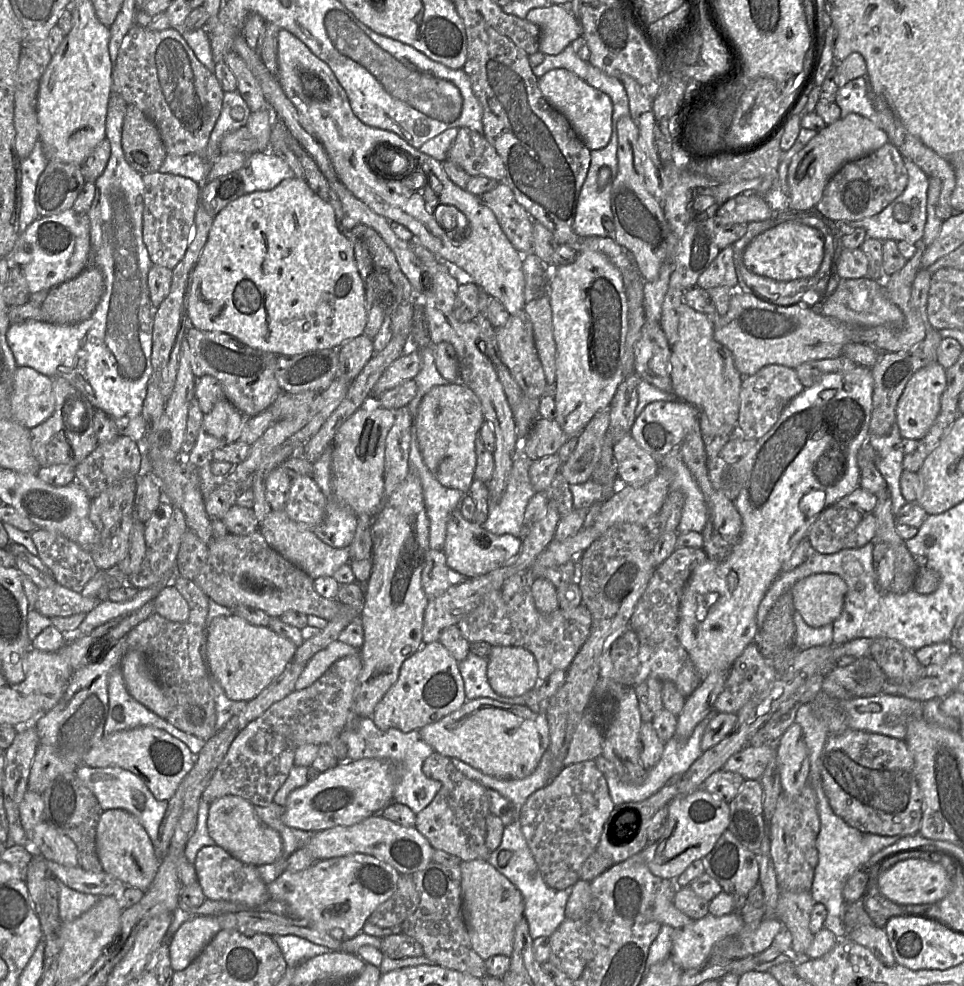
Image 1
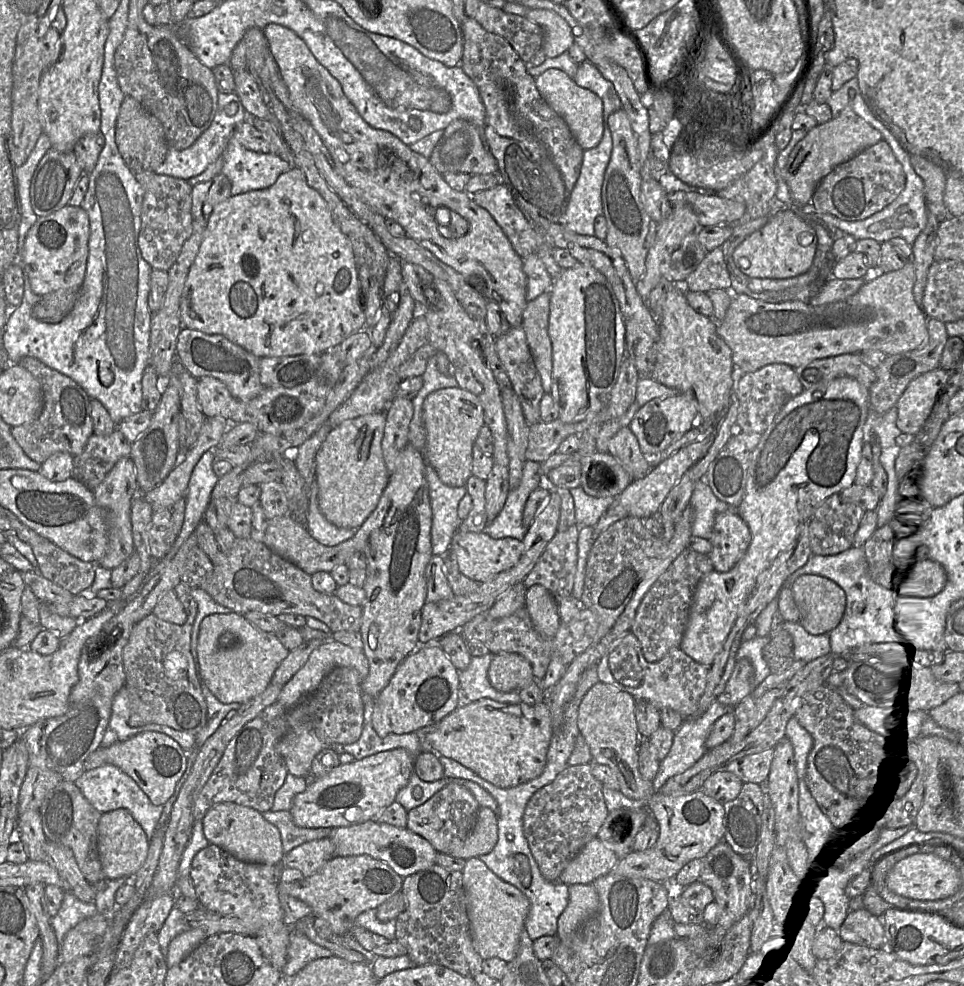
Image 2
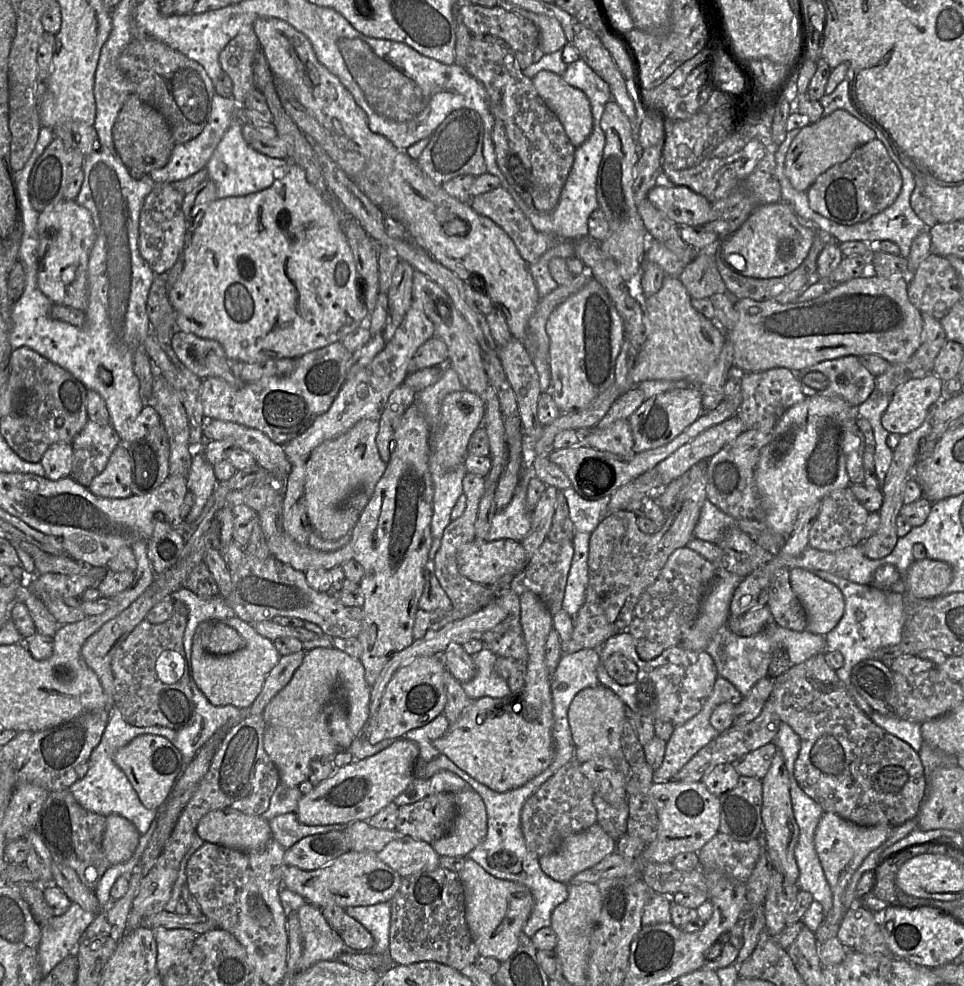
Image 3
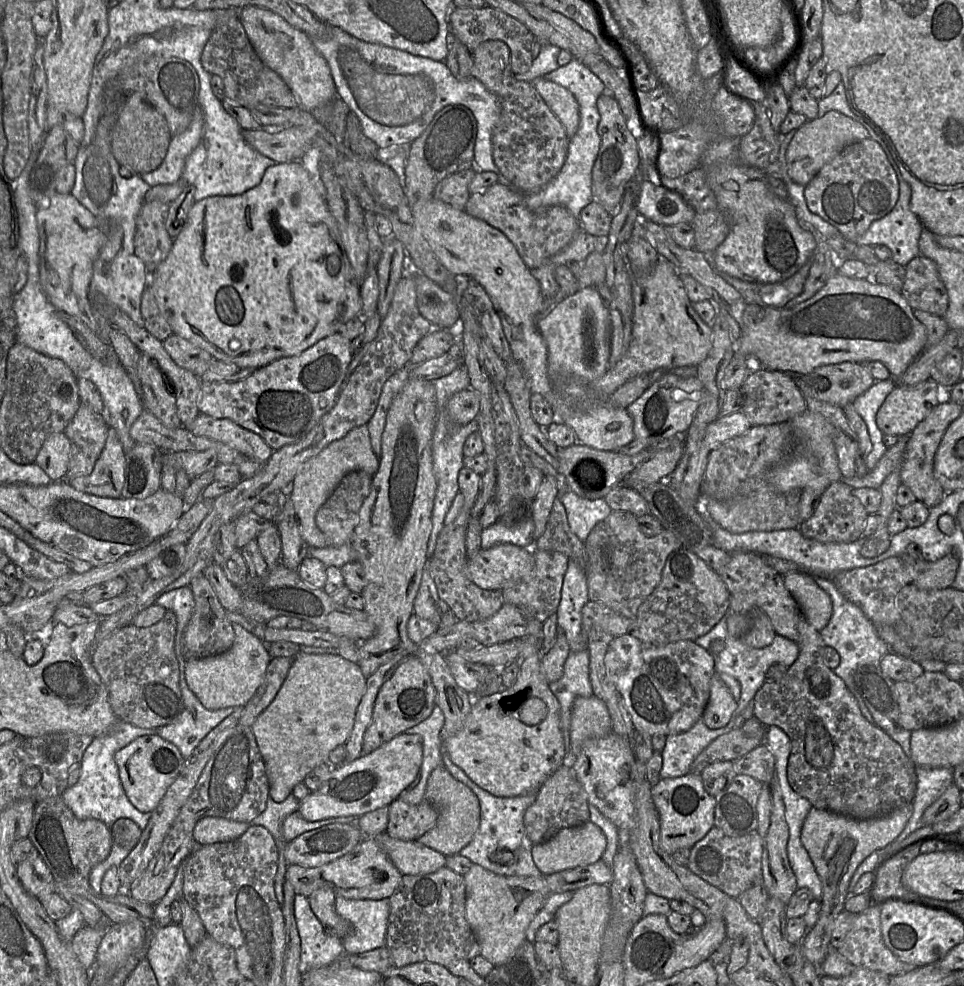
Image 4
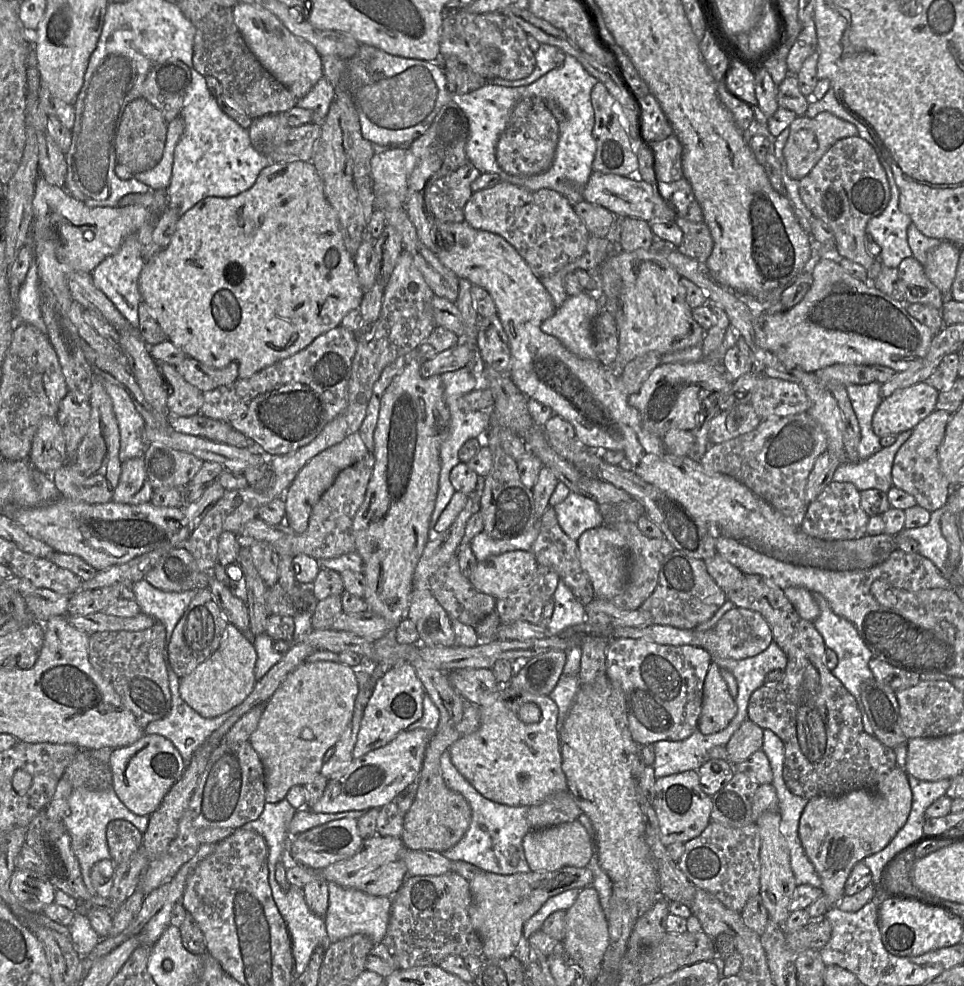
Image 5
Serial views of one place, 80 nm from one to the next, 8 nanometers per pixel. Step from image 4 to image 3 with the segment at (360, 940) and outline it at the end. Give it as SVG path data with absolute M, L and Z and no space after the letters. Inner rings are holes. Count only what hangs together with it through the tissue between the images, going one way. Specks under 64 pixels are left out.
M382 902L368 906L353 906L345 908L348 916L365 927L374 939L371 949L357 949L357 954L389 953L389 933L391 920L391 903Z

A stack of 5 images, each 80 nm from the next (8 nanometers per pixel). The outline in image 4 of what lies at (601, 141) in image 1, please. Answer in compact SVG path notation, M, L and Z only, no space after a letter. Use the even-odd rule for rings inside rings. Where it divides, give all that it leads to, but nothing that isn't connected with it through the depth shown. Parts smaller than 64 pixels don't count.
M544 77L533 82L538 94L563 125L568 138L575 135L579 127L579 105L571 92L566 88L547 80Z

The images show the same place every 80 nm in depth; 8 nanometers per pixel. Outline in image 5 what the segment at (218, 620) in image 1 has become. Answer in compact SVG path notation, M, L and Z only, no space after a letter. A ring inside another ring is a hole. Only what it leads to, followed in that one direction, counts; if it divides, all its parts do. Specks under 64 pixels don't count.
M228 623L218 649L190 674L180 679L181 698L203 718L214 718L239 705L256 684L257 652L254 644L233 624Z

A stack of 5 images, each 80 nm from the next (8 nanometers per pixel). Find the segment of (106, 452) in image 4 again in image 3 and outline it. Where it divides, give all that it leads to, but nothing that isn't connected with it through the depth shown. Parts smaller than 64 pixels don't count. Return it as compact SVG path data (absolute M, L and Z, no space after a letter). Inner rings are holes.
M119 444L112 452L105 469L87 487L95 496L122 499L132 495L132 469L127 446Z

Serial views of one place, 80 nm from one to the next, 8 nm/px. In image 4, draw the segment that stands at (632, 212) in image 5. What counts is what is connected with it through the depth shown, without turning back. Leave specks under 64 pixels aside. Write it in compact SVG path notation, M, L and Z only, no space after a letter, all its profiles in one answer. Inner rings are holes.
M648 180L639 182L636 208L641 221L651 221L662 226L690 224L694 209L682 196Z

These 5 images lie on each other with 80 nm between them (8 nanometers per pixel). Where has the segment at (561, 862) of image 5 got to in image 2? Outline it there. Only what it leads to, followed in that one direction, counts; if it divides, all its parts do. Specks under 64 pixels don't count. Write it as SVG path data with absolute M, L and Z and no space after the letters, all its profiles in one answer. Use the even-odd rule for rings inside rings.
M595 837L567 865L559 881L567 885L591 884L595 879L611 872L618 860L607 845Z

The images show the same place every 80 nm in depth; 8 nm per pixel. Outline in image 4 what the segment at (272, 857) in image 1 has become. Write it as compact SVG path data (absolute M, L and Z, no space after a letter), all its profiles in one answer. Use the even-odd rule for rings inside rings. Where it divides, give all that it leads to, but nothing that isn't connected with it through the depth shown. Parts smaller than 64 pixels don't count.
M205 817L194 827L193 836L197 843L211 845L229 842L239 838L250 823L238 822L219 817Z

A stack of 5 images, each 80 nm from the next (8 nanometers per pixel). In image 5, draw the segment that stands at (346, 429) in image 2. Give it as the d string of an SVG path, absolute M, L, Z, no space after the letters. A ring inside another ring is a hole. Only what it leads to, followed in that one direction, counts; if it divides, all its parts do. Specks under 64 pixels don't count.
M357 431L349 435L342 442L325 449L310 459L297 473L283 495L286 527L295 534L305 532L313 506L319 501L322 494L333 484L339 472L362 460L369 452Z

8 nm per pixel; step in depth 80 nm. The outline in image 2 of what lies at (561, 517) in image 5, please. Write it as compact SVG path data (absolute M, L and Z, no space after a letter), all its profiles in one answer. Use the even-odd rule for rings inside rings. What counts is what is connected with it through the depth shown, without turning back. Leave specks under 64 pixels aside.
M580 486L570 489L574 500L575 519L579 527L594 527L615 497L594 497Z

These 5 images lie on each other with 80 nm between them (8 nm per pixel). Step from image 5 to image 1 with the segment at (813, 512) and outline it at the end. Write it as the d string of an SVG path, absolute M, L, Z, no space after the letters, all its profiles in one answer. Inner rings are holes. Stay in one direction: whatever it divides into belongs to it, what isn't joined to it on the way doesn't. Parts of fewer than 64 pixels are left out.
M835 504L826 507L807 535L813 550L820 554L834 554L842 550L846 537L856 528L863 515L859 510Z

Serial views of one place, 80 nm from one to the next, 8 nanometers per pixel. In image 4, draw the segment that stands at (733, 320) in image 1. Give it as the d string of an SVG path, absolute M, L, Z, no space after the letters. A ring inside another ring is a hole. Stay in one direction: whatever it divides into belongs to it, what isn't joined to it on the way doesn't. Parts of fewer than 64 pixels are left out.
M835 272L811 298L792 308L747 304L735 353L755 358L762 368L793 375L807 374L818 366L844 361L880 361L890 371L890 378L894 378L901 376L921 354L925 349L926 340L925 326L915 317L913 309L900 291L877 284L872 279L849 278Z

